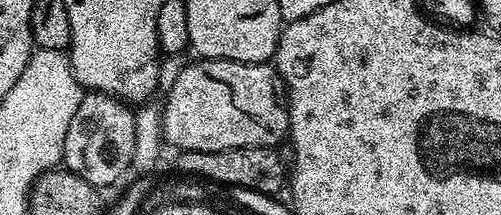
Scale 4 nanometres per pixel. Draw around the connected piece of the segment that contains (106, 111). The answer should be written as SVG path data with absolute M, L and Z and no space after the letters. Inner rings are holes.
M88 91L70 121L70 129L66 129L63 166L82 177L82 181L90 181L90 185L97 189L118 182L130 171L134 157L138 122L132 111L135 110L122 99L100 91Z

